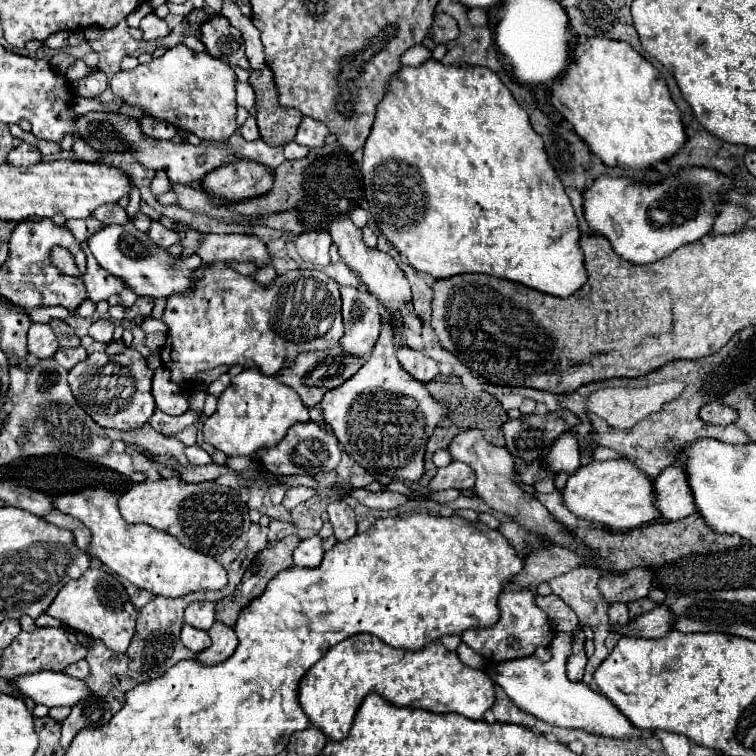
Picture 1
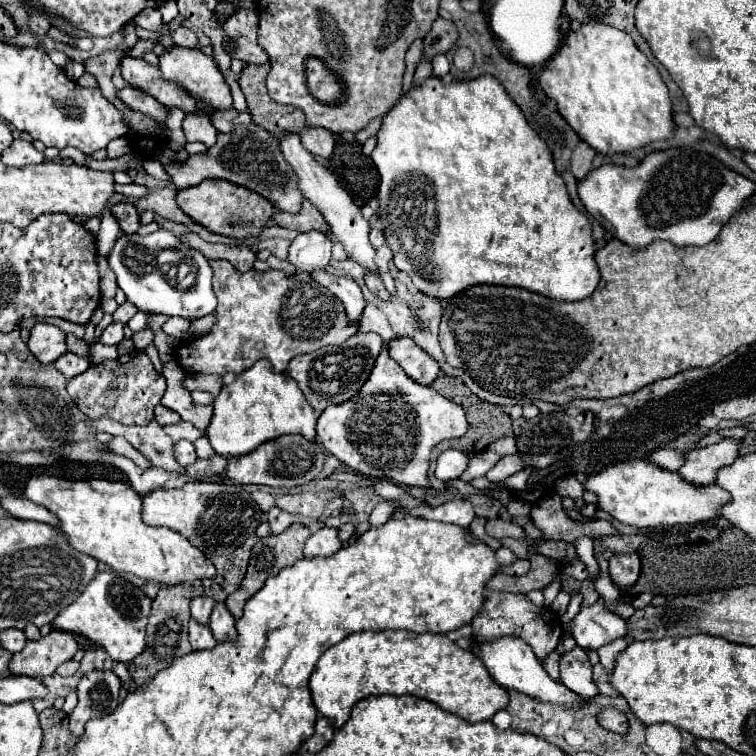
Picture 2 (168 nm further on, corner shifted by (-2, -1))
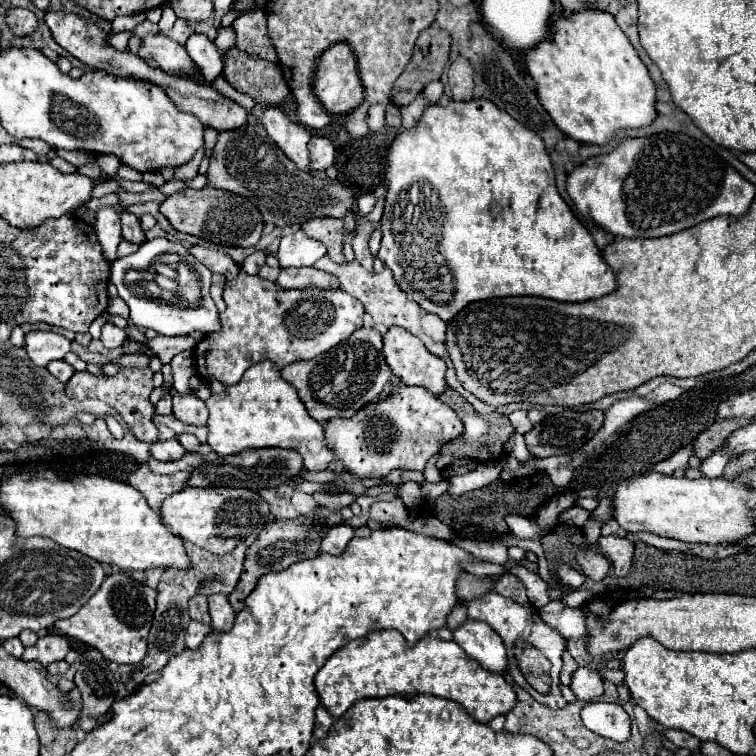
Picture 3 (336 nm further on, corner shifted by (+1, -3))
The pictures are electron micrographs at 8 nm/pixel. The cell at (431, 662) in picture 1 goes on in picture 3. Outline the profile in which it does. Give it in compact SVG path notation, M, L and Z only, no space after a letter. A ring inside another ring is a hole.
M380 630L374 632L374 636L370 634L366 638L352 640L352 644L340 648L316 674L316 690L322 706L336 718L340 718L360 698L384 698L392 694L434 694L440 698L450 698L462 704L478 722L490 722L494 716L508 714L516 706L516 692L512 684L504 676L496 676L496 672L480 668L480 664L476 664L476 660L472 660L456 642L424 636L410 648L396 630Z

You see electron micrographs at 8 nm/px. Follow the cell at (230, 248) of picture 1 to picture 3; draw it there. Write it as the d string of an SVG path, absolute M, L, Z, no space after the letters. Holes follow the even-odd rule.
M192 246L190 248L190 254L202 262L212 274L218 274L218 276L224 276L226 280L234 280L238 276L238 264L224 252L220 250L210 250L210 248L204 248L204 246Z

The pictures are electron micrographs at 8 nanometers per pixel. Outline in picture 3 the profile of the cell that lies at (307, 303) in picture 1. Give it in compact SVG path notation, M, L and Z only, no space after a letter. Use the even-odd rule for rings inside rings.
M246 272L244 280L226 282L222 298L226 302L226 310L220 316L222 332L198 342L196 360L202 378L218 380L224 386L238 384L242 374L262 360L272 360L282 368L298 360L316 358L358 330L364 314L360 300L344 290L282 290L274 282Z

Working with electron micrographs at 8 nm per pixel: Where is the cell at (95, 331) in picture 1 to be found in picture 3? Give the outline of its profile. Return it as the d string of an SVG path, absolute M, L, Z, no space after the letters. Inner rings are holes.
M104 324L102 326L102 338L100 338L100 342L106 346L106 348L118 348L118 346L122 346L122 342L126 340L126 332L122 330L122 328L116 328L114 324Z

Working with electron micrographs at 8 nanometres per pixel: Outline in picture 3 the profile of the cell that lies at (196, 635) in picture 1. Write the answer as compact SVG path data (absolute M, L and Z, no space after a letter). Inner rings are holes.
M190 622L190 626L188 626L188 630L186 630L186 648L190 648L190 650L196 650L200 644L202 644L202 640L208 636L208 632L210 632L212 628L210 626L206 626L206 624L200 624L200 622Z

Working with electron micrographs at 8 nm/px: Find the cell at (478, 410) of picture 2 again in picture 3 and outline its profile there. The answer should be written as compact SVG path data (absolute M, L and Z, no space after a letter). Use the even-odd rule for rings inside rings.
M446 390L444 394L440 394L438 396L444 404L448 404L456 414L458 414L458 418L462 420L462 424L464 424L464 432L462 432L462 436L458 438L458 442L456 444L444 444L444 448L440 450L442 452L442 456L440 456L440 460L438 460L438 470L444 470L444 468L448 468L454 460L458 460L458 458L470 458L470 460L476 460L476 462L496 462L496 460L500 460L502 456L504 456L504 444L508 442L508 438L514 434L514 426L512 426L512 422L508 420L508 416L504 416L504 414L496 414L496 412L492 412L492 414L486 414L486 416L480 416L480 414L476 414L476 410L472 408L472 404L470 402L466 402L460 394L456 394L456 390Z

